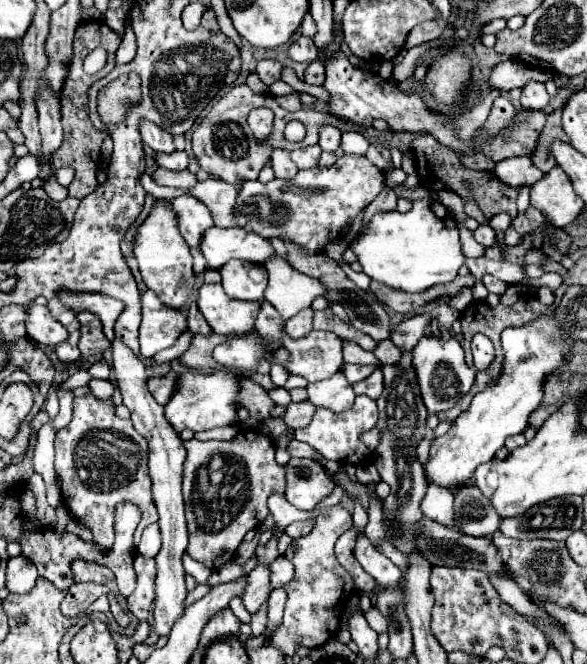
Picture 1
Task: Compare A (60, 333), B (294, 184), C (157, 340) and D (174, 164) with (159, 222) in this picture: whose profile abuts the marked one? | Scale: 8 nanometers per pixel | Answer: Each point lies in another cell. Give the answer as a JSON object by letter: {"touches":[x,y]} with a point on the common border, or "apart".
{"A":"apart","B":"apart","C":{"touches":[161,300]},"D":"apart"}

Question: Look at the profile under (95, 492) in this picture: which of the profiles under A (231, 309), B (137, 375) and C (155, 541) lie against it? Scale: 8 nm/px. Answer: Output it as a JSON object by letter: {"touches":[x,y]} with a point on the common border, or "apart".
{"A":"apart","B":{"touches":[148,467]},"C":{"touches":[141,534]}}

